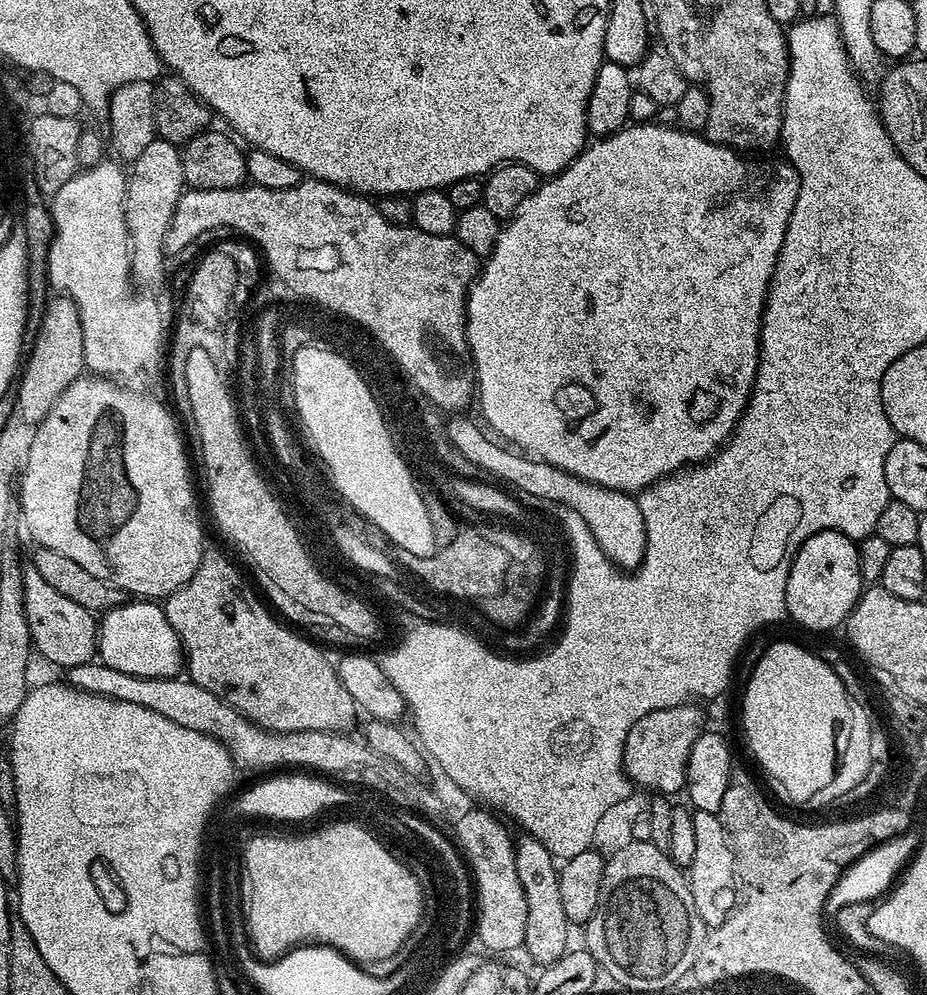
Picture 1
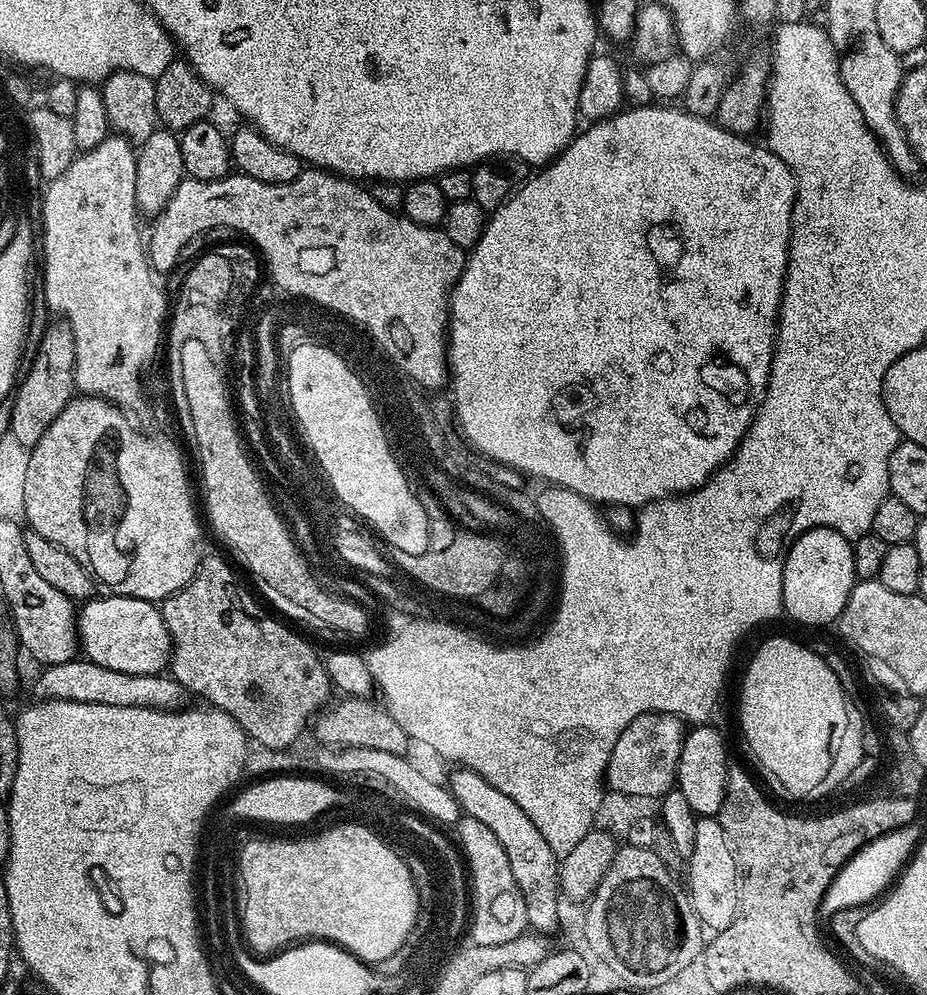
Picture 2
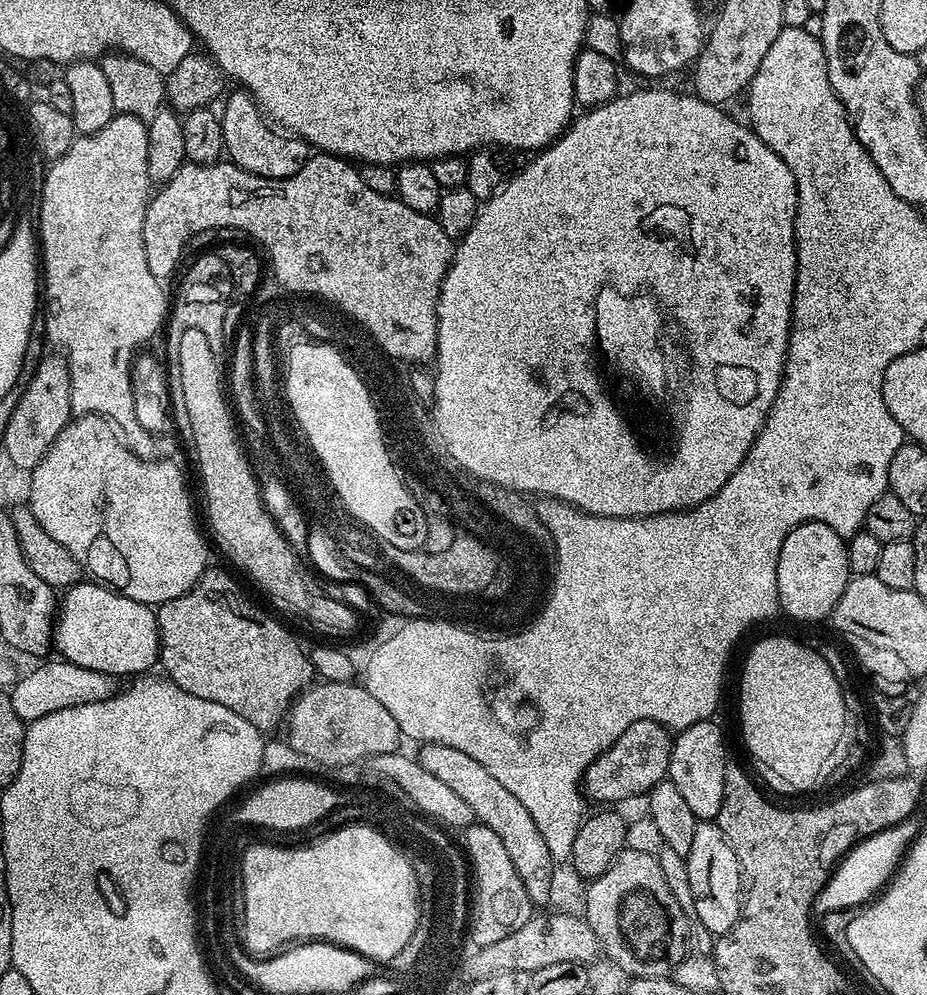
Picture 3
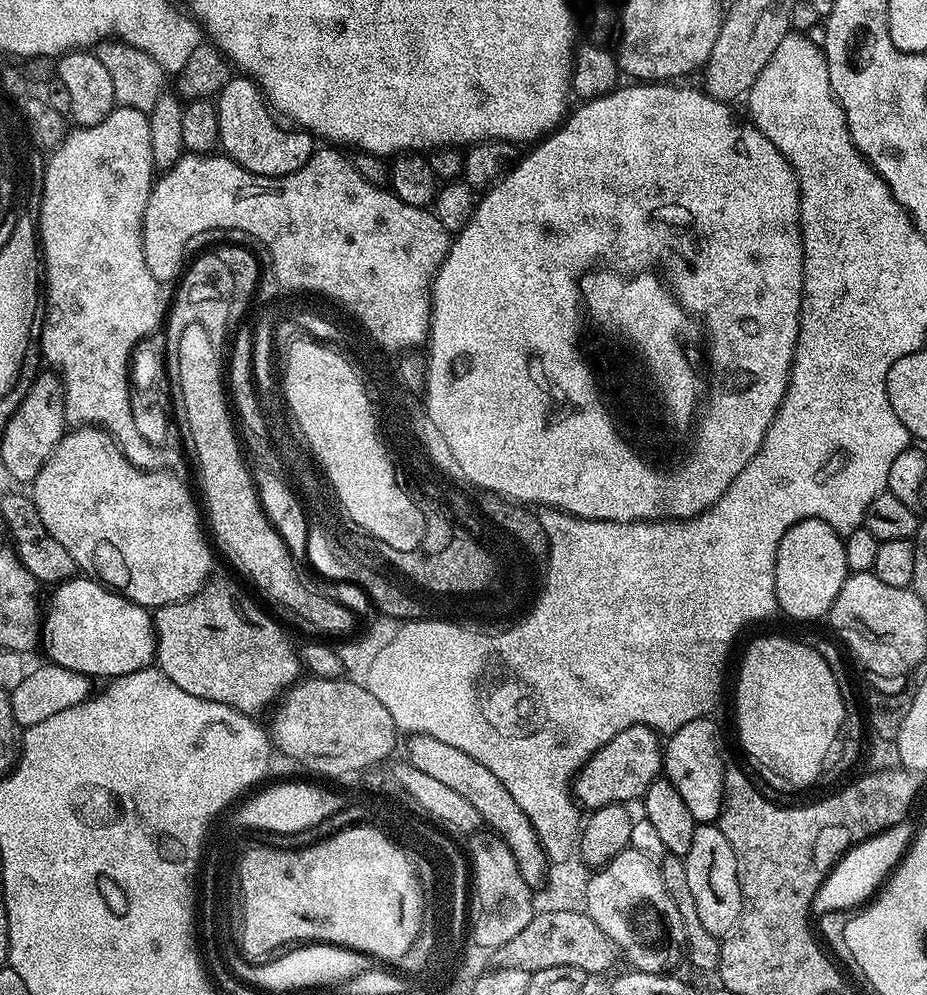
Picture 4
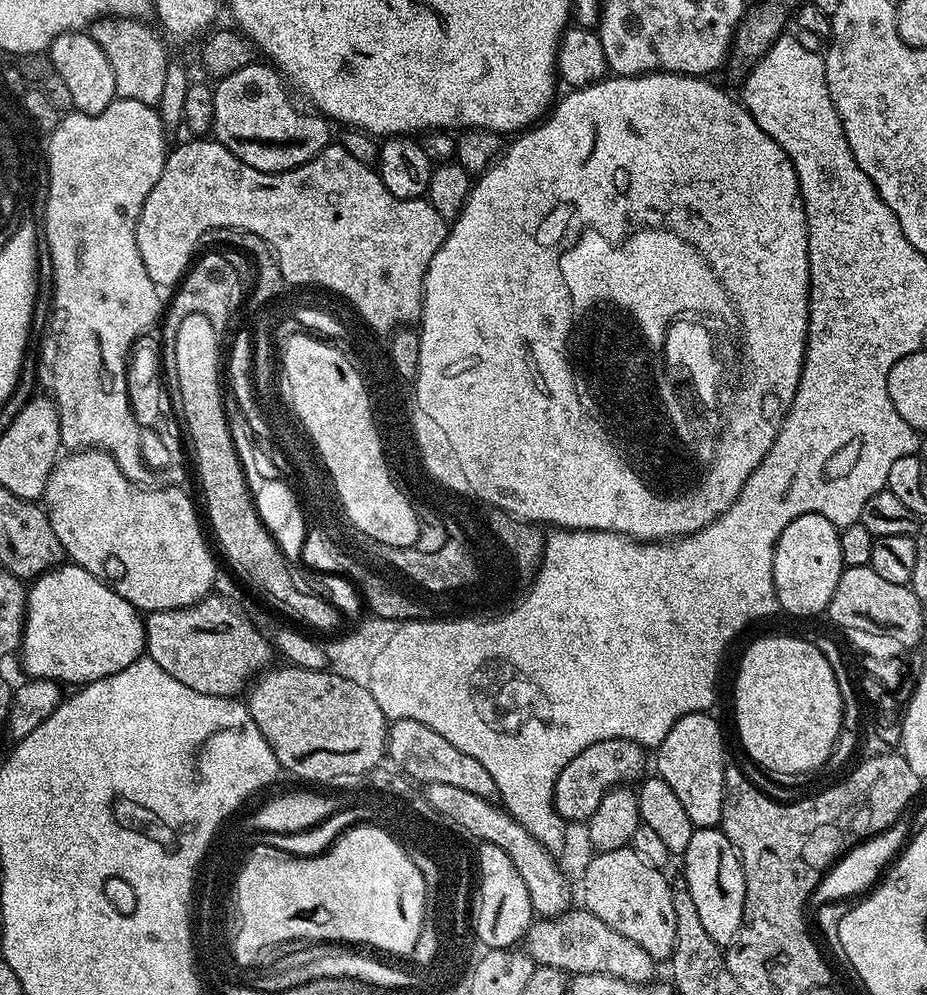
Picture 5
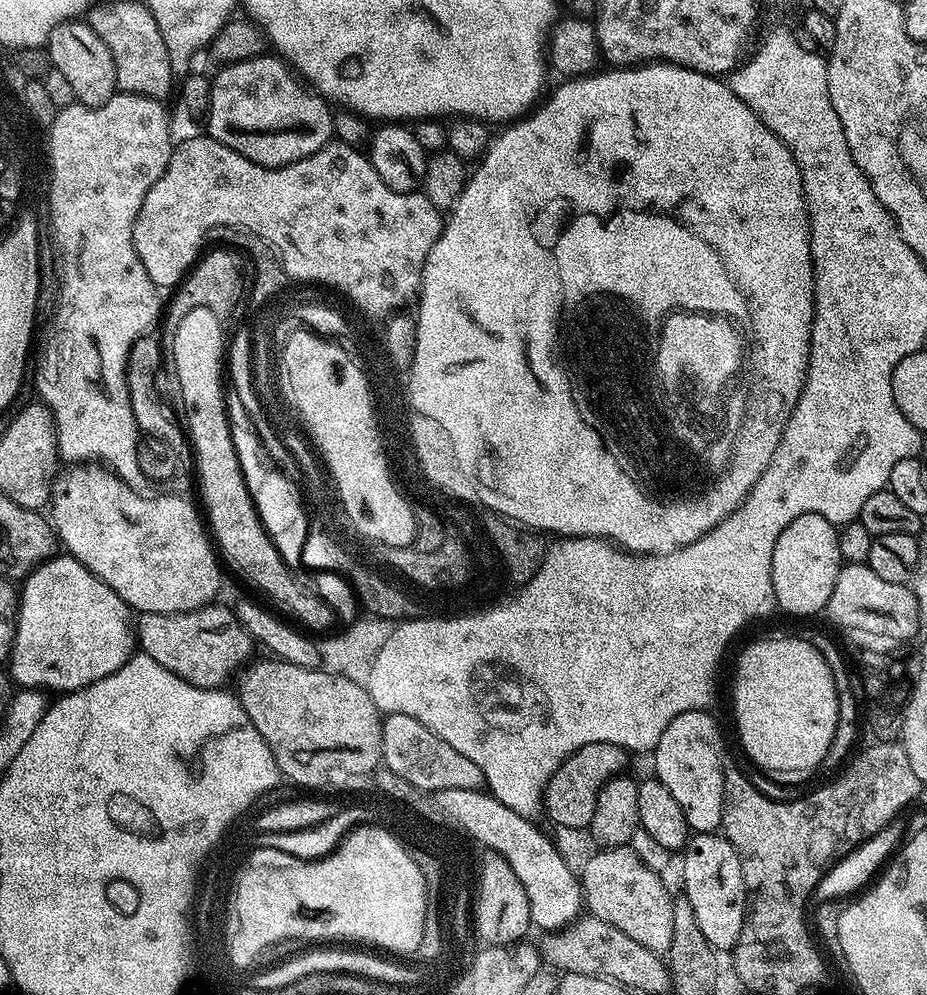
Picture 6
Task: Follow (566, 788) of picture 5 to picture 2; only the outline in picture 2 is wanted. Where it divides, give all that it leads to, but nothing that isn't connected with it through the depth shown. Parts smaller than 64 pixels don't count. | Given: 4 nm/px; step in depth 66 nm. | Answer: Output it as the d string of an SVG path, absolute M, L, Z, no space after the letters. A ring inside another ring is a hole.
M665 712L638 714L638 718L634 718L634 722L626 726L626 730L622 730L618 742L614 742L610 762L604 771L607 787L624 797L664 797L667 792L676 788L678 758L682 754L685 735L685 721L676 716Z

